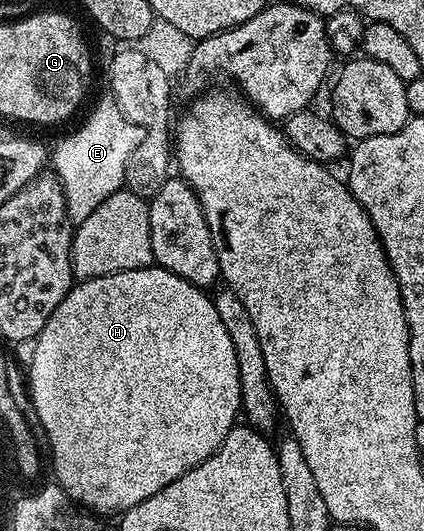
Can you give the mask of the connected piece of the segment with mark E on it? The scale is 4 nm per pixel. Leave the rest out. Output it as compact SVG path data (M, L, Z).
M105 94L80 128L66 135L54 150L52 148L52 168L62 185L66 211L71 223L82 223L88 216L92 216L92 212L108 196L123 189L127 160L145 135L146 129L130 122L119 108L116 99L110 94Z

